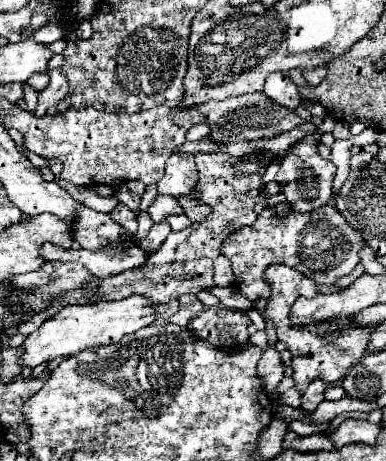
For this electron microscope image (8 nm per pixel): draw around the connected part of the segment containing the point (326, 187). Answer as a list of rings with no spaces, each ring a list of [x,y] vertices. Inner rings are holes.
[[[326,117],[324,123],[318,127],[316,133],[304,137],[302,141],[298,141],[284,157],[282,165],[280,165],[280,171],[276,173],[276,183],[280,183],[284,195],[286,195],[286,203],[298,211],[298,213],[310,213],[322,205],[326,205],[332,197],[332,179],[336,175],[336,167],[334,163],[330,161],[324,161],[320,155],[318,155],[318,141],[320,141],[320,135],[326,133],[326,131],[332,131],[336,125],[336,121],[332,117]]]

